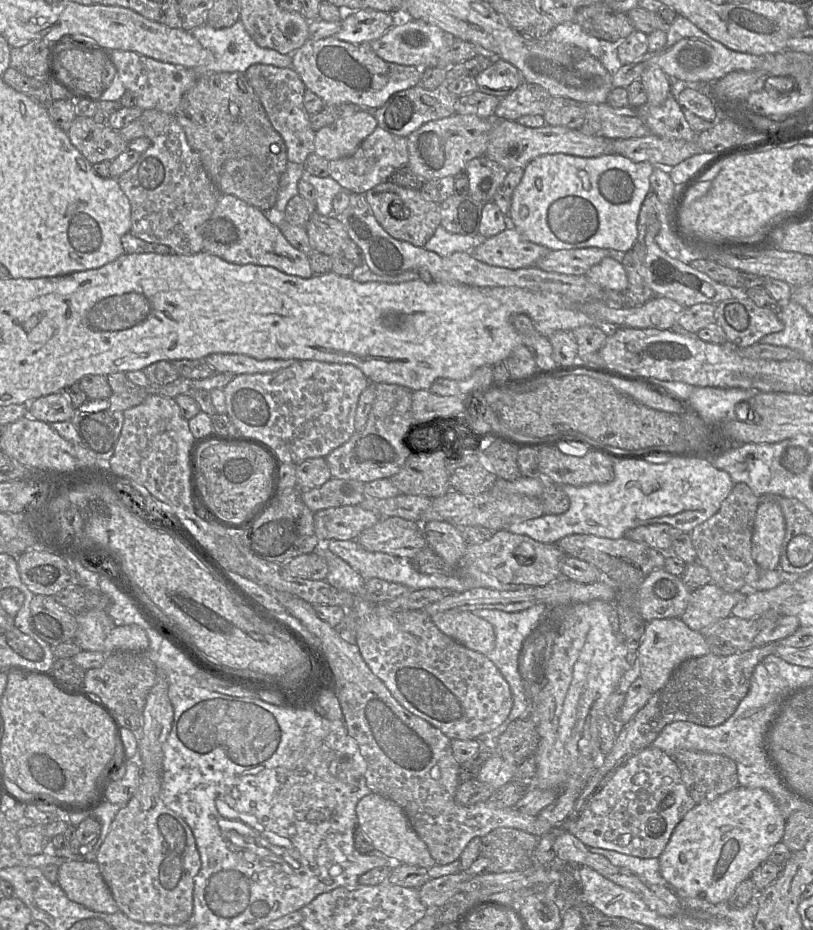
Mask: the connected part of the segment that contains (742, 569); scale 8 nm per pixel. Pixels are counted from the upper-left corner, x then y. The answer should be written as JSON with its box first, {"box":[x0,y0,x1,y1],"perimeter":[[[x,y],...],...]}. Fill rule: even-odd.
{"box":[690,483,760,592],"perimeter":[[[736,483],[717,513],[690,533],[697,562],[707,569],[711,583],[725,592],[745,591],[760,576],[760,568],[751,555],[753,525],[760,500],[747,484]]]}

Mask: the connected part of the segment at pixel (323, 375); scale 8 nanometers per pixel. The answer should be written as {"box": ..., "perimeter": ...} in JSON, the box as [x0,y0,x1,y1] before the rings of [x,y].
{"box":[223,360,369,465],"perimeter":[[[302,360],[271,373],[234,376],[223,388],[226,414],[239,434],[256,438],[269,445],[281,463],[299,465],[308,459],[325,458],[351,438],[355,433],[358,400],[369,383],[363,372],[354,365]]]}

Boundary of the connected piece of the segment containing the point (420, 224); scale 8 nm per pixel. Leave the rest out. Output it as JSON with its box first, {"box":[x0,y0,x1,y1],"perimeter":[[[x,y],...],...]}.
{"box":[365,181,441,247],"perimeter":[[[386,181],[365,193],[373,214],[382,228],[392,237],[424,247],[441,225],[440,206],[420,190],[406,188]]]}

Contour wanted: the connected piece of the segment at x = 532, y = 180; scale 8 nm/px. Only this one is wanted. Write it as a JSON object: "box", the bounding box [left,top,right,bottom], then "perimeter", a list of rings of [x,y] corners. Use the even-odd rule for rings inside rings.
{"box":[510,153,654,252],"perimeter":[[[564,153],[536,157],[523,169],[523,177],[515,188],[510,208],[510,225],[527,240],[549,250],[598,247],[627,252],[637,236],[637,220],[642,203],[651,191],[650,175],[654,165],[634,162],[619,154],[581,157]]]}

